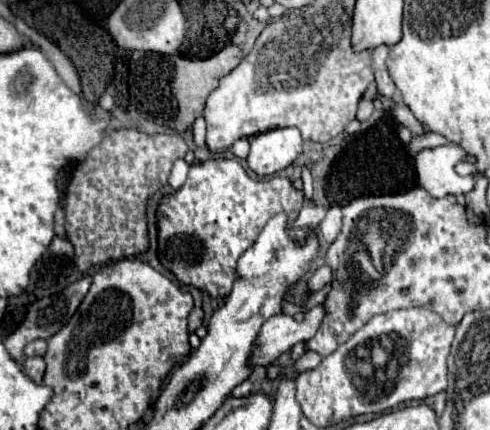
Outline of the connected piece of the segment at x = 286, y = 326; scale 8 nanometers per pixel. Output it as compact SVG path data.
M318 304L312 310L308 310L302 322L296 322L288 314L272 316L260 330L258 348L254 350L252 364L268 366L282 352L290 350L294 344L310 340L316 334L316 330L322 326L324 318L326 318L324 304Z

